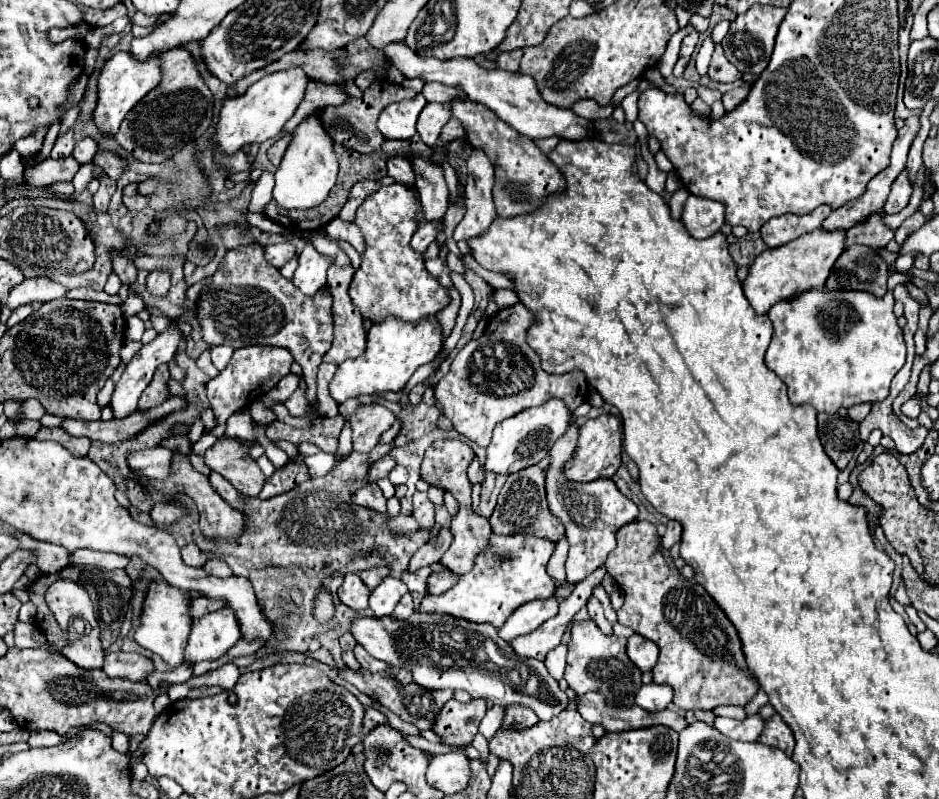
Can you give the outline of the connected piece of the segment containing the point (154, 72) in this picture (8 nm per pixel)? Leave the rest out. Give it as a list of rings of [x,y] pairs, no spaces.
[[[118,51],[112,59],[106,61],[106,65],[102,67],[102,73],[100,73],[100,81],[98,81],[98,105],[96,105],[96,111],[94,111],[94,119],[96,119],[96,123],[102,131],[116,135],[118,125],[128,115],[128,111],[148,91],[152,91],[154,85],[160,83],[160,79],[162,79],[160,55],[162,53],[154,53],[146,61],[138,61],[128,51]]]

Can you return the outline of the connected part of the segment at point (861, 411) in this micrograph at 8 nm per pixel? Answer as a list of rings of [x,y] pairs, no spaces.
[[[870,403],[854,405],[854,407],[850,407],[850,409],[848,409],[848,415],[850,415],[850,419],[852,419],[852,421],[860,423],[860,421],[870,413],[870,409],[872,409],[872,405],[870,405]]]

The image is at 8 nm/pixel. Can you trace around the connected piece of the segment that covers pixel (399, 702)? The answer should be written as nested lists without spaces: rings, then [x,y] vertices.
[[[390,667],[390,673],[386,677],[382,677],[380,673],[368,673],[364,669],[360,671],[352,671],[352,669],[344,669],[340,671],[340,677],[346,679],[348,683],[352,683],[354,687],[358,687],[358,691],[362,691],[364,695],[372,697],[376,695],[378,701],[388,707],[390,711],[394,711],[402,721],[408,721],[412,725],[416,725],[418,729],[432,729],[436,723],[436,717],[440,715],[442,707],[446,705],[446,701],[450,701],[454,697],[454,693],[450,689],[442,689],[442,691],[434,691],[434,689],[424,689],[416,683],[410,683],[406,687],[402,687],[396,681],[396,669]]]

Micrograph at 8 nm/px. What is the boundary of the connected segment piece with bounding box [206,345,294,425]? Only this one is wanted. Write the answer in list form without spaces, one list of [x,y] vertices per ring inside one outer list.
[[[250,345],[250,347],[236,349],[232,359],[230,359],[230,365],[226,365],[226,369],[220,371],[206,385],[208,401],[210,401],[210,407],[214,411],[216,423],[224,425],[230,415],[234,415],[236,411],[246,409],[250,405],[250,401],[256,399],[258,395],[264,395],[264,390],[274,389],[278,385],[278,381],[290,373],[292,361],[294,359],[292,359],[292,355],[286,347]]]

